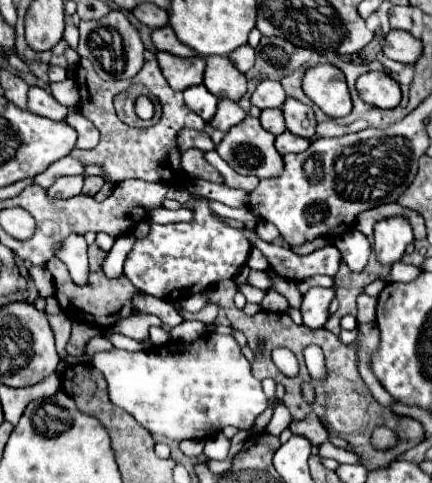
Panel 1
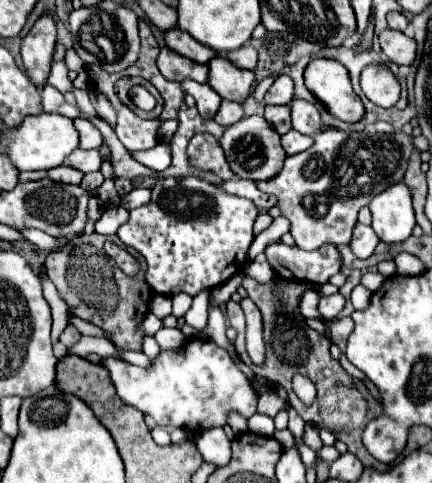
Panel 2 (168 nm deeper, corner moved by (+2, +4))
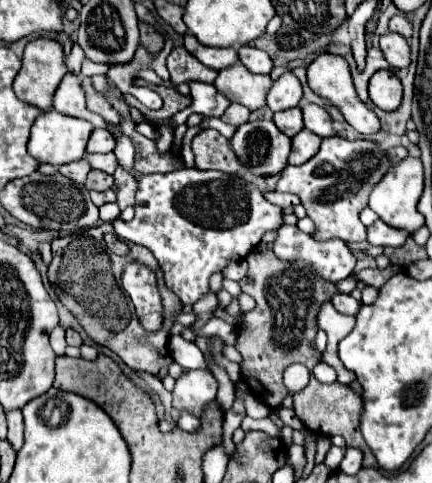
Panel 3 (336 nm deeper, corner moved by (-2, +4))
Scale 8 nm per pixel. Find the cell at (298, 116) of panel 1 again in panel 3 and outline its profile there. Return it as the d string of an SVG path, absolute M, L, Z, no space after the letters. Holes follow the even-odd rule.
M306 104L302 108L302 112L304 112L304 128L318 134L320 138L336 136L334 128L332 128L332 118L324 108L320 108L316 104Z

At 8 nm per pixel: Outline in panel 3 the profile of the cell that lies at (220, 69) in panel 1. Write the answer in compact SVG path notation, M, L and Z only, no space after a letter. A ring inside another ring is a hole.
M240 62L222 70L214 82L216 90L224 94L230 102L244 104L248 110L258 110L266 106L266 94L272 86L270 76L252 74Z

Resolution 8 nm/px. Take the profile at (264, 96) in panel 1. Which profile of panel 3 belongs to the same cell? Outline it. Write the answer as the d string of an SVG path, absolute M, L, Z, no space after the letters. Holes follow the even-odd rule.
M286 70L286 72L274 82L274 86L272 86L270 92L268 92L268 108L270 108L272 112L288 110L288 108L298 106L300 98L302 98L300 80L298 80L290 70Z

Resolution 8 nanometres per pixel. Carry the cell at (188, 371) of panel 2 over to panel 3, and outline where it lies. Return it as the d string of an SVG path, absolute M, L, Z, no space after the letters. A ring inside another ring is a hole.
M188 370L180 380L176 380L172 406L176 410L188 410L200 416L204 406L216 400L218 382L208 370Z

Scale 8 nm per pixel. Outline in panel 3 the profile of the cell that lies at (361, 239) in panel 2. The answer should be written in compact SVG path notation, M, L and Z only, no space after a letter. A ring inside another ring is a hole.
M376 220L370 228L368 228L368 242L374 246L392 246L398 248L406 242L406 238L410 236L410 232L402 232L402 230L394 230L388 224L384 224L382 220Z

